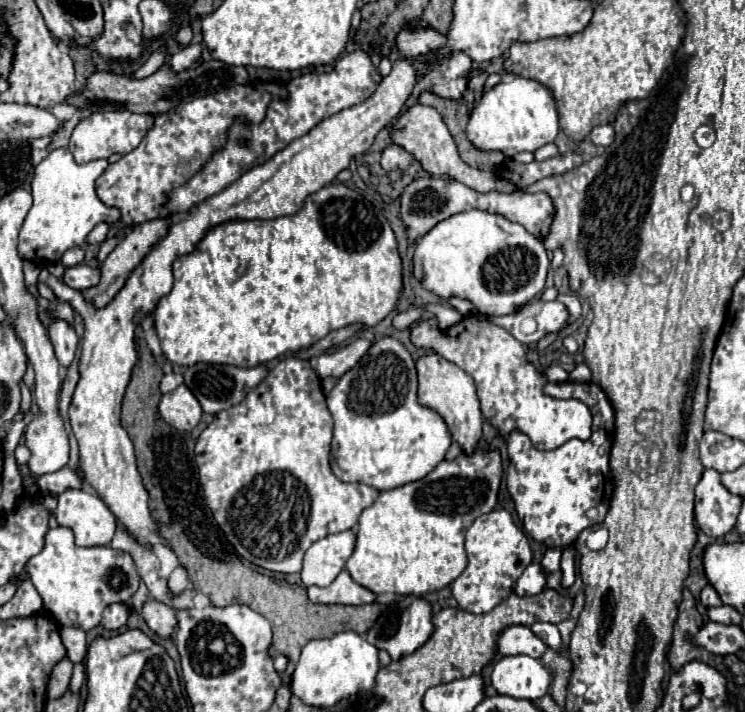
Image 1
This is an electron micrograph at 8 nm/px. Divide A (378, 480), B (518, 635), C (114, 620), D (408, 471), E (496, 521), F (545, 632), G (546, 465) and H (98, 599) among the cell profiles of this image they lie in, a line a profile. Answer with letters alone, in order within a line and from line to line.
A D
B
C
E
F
G
H

